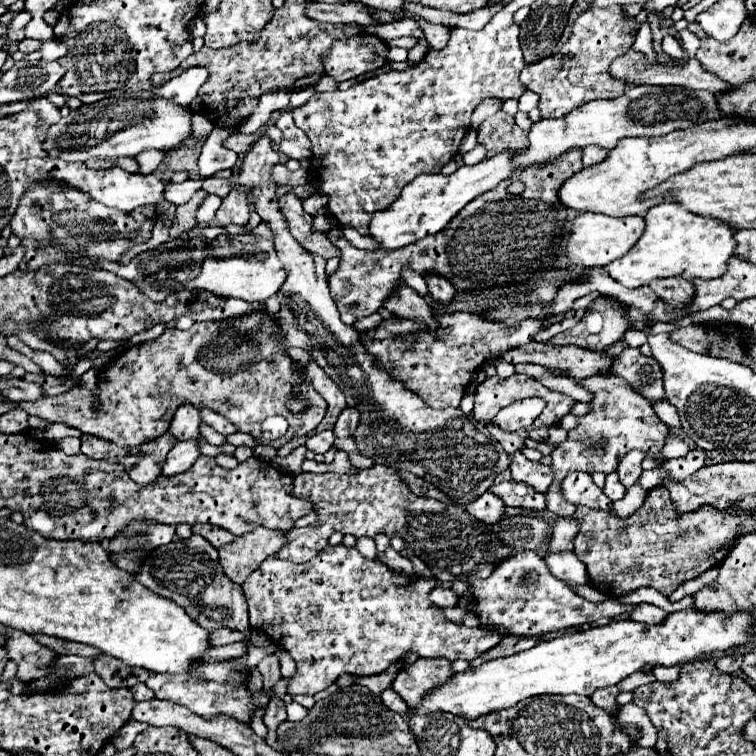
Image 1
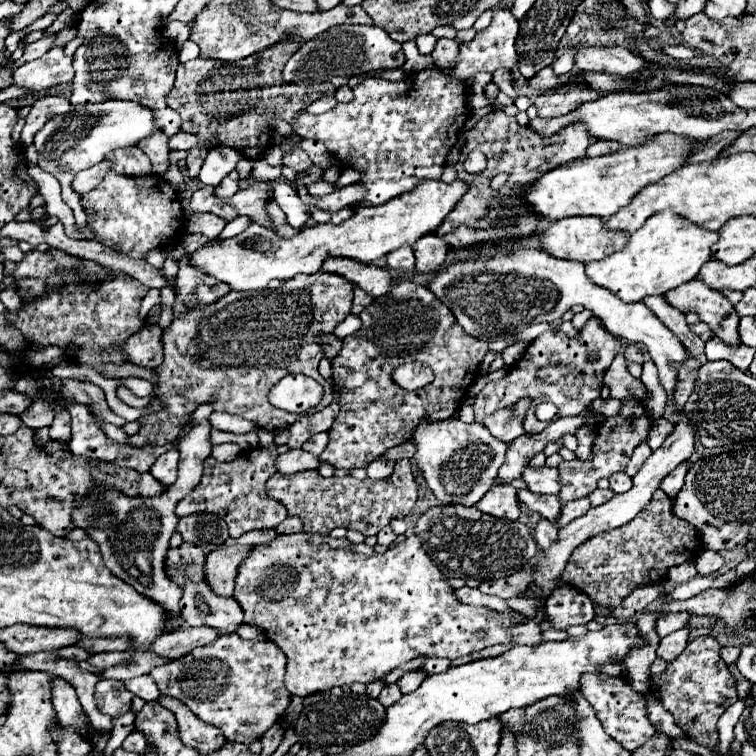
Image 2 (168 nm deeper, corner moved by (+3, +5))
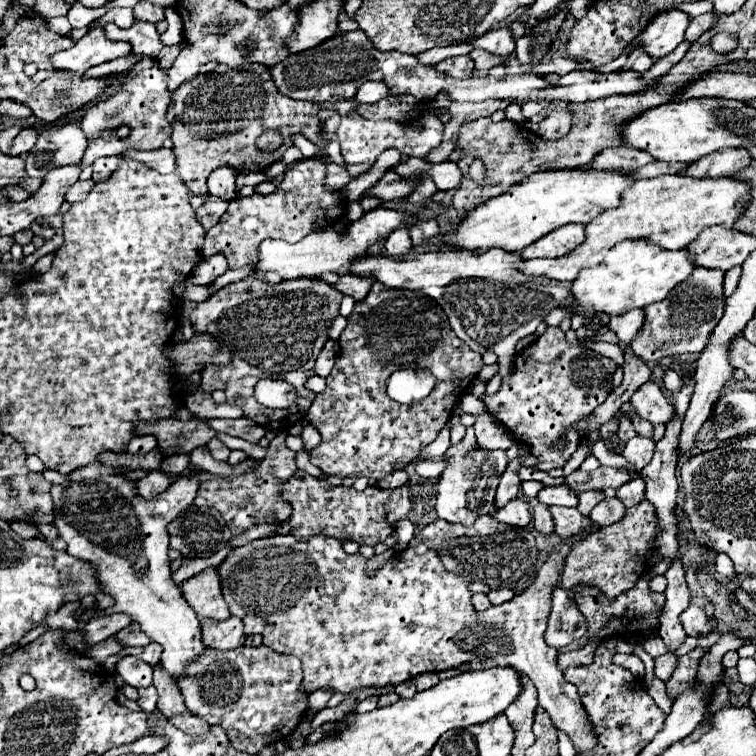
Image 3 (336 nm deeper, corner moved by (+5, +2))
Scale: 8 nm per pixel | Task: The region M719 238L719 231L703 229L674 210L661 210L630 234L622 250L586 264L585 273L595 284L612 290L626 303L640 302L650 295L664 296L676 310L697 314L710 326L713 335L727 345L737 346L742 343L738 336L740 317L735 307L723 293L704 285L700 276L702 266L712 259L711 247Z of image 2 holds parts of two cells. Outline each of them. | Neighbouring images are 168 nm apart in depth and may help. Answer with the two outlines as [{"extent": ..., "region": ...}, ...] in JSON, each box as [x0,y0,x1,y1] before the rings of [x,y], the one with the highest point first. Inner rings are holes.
[{"extent":[585,210,719,303],"region":[[[661,210],[630,234],[622,250],[586,264],[585,273],[595,284],[612,290],[626,303],[640,302],[650,295],[664,296],[668,290],[700,276],[702,266],[712,259],[711,247],[719,238],[719,231],[703,229],[674,210]]]},{"extent":[664,276,742,345],"region":[[[701,276],[668,290],[664,297],[676,310],[697,314],[702,322],[710,326],[713,335],[727,345],[742,344],[738,336],[740,317],[735,307],[723,293],[704,285]]]}]

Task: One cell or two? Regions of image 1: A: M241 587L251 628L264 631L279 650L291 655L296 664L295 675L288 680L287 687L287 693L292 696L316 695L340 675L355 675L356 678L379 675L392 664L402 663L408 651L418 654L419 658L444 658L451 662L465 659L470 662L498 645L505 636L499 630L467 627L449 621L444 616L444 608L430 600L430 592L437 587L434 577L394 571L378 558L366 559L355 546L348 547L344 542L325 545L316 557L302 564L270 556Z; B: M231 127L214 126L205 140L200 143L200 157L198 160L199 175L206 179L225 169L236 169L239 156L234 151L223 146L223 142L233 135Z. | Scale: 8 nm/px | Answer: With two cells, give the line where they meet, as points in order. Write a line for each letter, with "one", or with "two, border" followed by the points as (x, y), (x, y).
A: one
B: one

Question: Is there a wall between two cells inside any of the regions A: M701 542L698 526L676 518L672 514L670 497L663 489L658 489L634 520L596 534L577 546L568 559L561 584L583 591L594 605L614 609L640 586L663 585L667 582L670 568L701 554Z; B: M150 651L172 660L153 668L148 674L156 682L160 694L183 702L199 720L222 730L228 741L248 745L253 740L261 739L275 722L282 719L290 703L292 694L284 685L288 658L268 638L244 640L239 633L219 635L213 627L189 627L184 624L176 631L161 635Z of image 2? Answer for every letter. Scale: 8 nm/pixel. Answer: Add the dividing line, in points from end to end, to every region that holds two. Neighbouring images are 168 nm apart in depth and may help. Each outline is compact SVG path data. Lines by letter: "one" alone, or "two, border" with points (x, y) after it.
A: one
B: two, border (220, 635), (209, 643), (195, 647), (172, 661)

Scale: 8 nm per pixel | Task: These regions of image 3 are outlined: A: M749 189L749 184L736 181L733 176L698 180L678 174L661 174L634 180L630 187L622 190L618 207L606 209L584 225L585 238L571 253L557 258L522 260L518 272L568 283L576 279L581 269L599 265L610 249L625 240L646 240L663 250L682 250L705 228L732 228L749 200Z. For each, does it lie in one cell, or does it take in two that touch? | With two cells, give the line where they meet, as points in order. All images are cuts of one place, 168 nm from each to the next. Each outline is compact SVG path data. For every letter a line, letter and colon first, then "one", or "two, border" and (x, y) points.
A: one

